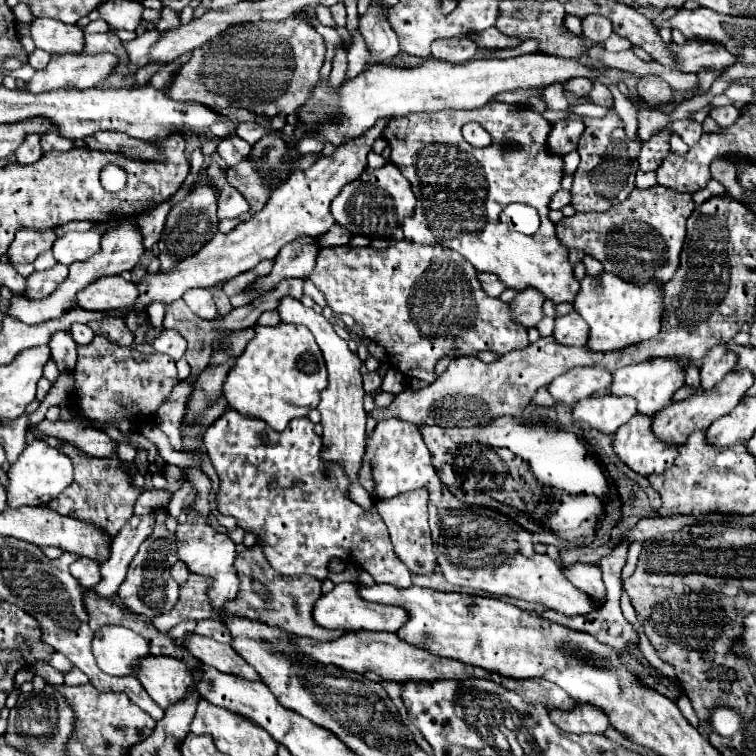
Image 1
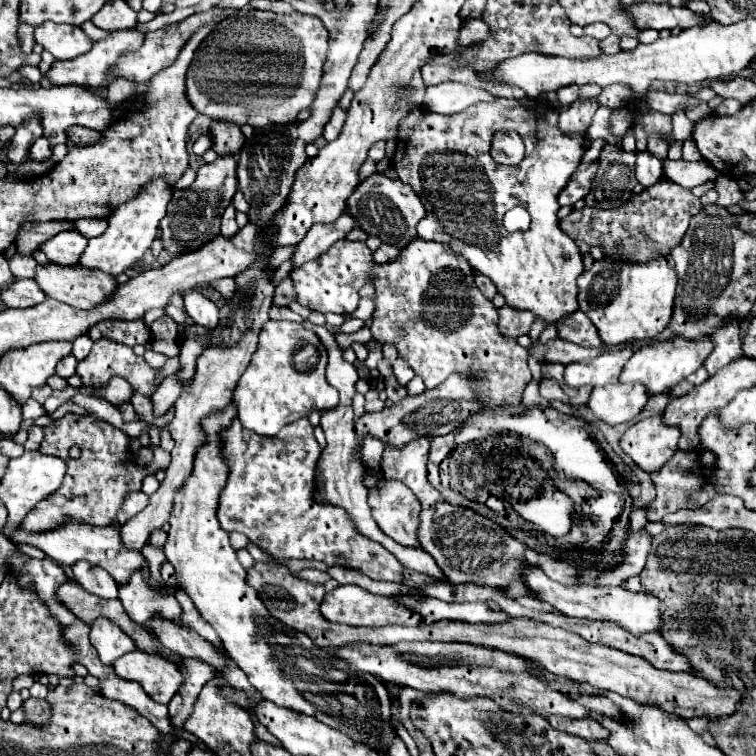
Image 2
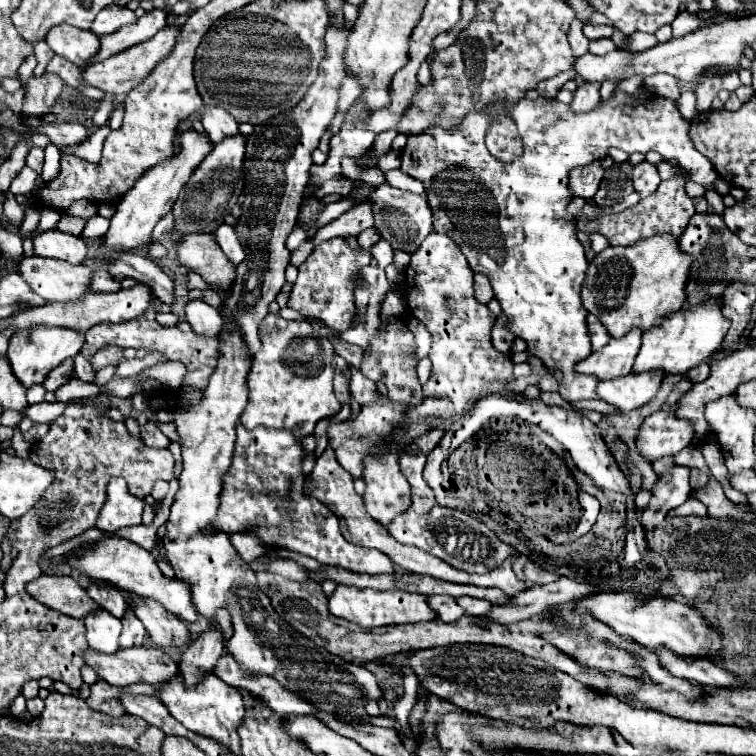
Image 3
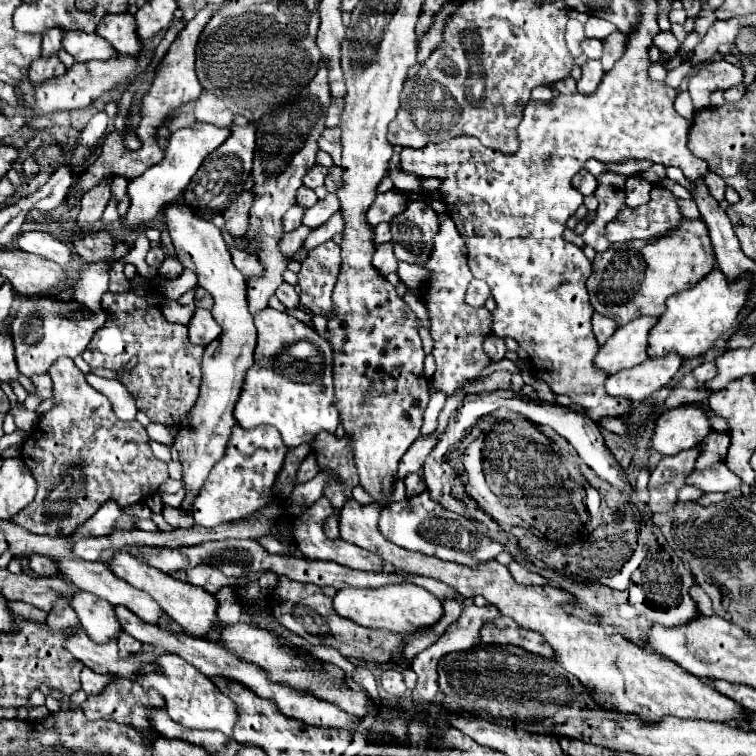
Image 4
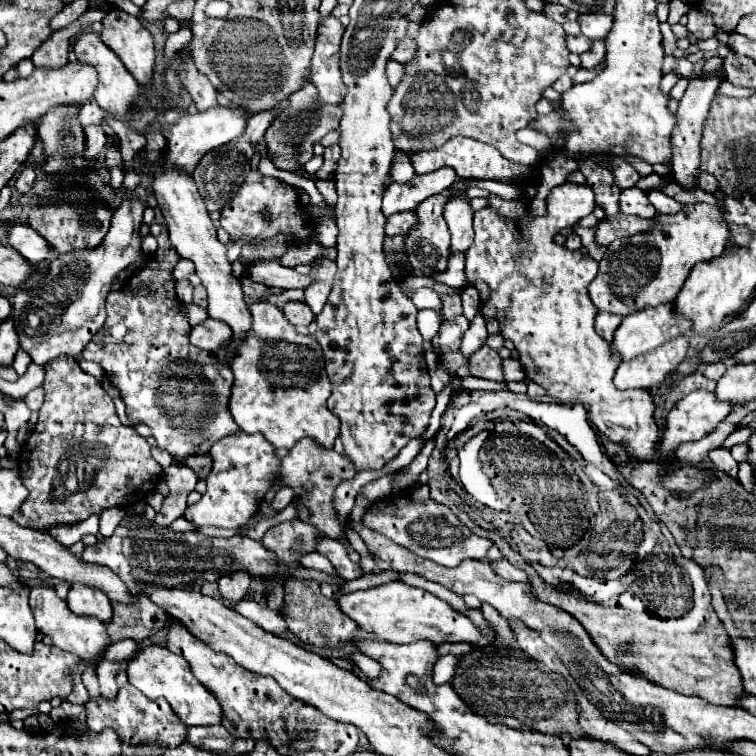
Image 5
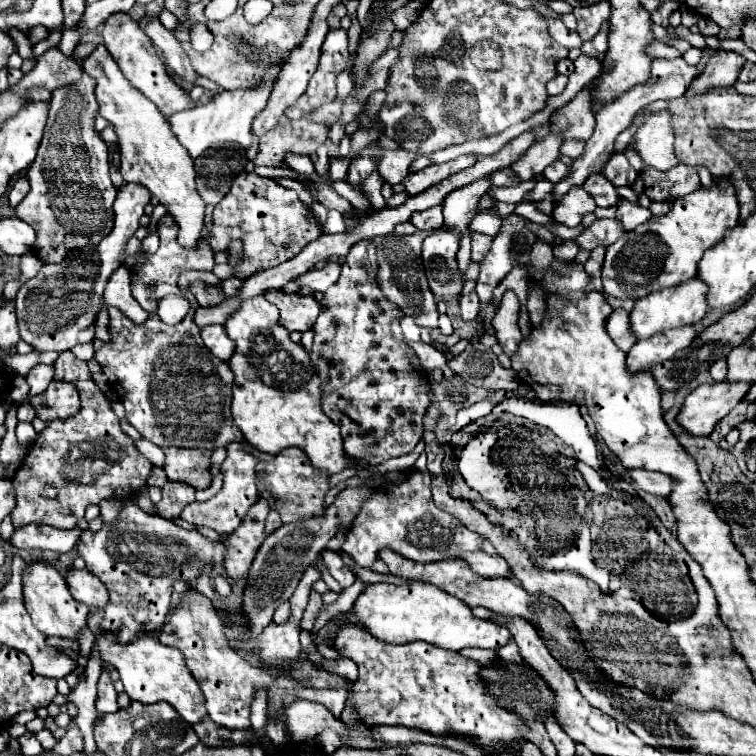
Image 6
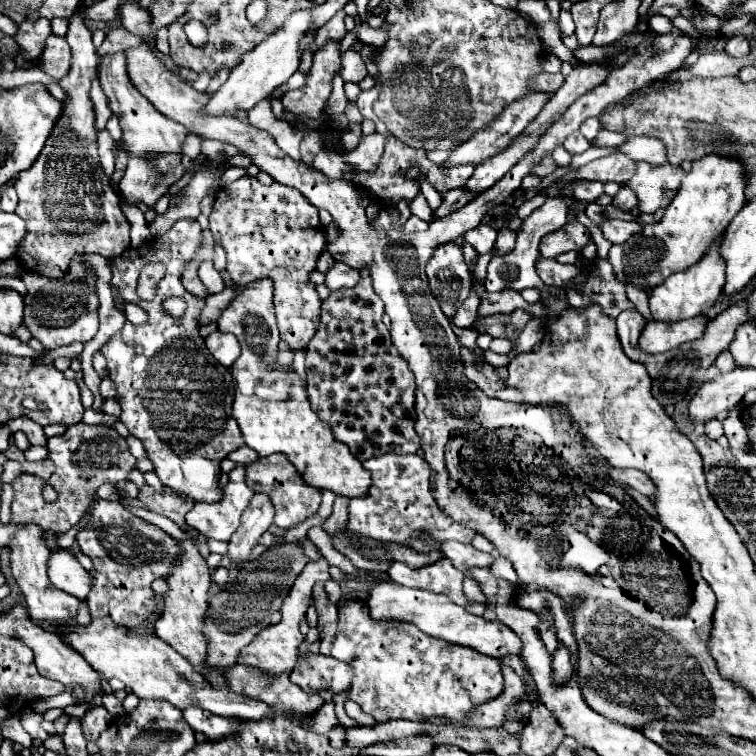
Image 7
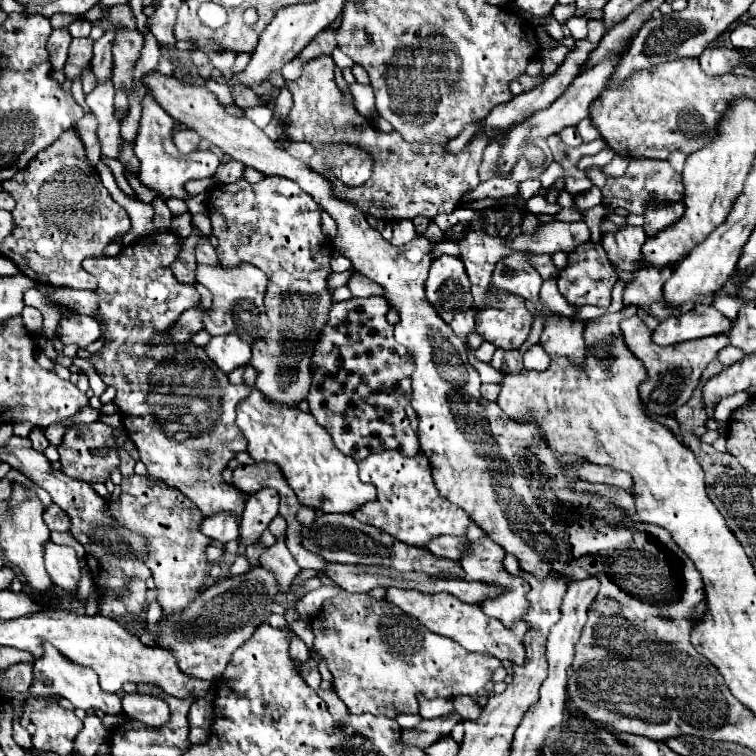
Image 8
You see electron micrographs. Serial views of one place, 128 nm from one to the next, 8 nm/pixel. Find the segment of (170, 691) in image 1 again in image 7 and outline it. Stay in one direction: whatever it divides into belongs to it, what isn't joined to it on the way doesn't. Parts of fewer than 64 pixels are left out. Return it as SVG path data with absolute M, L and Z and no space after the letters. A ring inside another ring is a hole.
M24 524L24 526L20 526L20 530L16 530L8 548L10 548L12 574L14 574L20 590L26 598L30 618L34 618L38 624L44 624L44 626L56 626L56 624L64 624L64 622L72 620L76 616L80 600L62 592L62 590L58 590L48 580L46 564L48 564L50 550L48 550L48 546L44 546L44 530L38 528L36 524Z

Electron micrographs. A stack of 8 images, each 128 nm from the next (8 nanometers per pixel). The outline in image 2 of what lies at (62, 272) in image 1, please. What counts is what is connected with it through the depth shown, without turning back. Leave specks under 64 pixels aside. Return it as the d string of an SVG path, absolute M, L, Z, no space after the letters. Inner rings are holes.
M16 280L2 290L2 304L6 308L30 308L44 302L46 294L34 280Z

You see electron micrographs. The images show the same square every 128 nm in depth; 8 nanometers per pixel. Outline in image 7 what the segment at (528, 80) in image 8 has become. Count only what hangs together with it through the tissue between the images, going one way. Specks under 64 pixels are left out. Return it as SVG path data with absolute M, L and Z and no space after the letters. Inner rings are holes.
M560 72L541 73L536 78L529 80L528 88L536 90L536 92L550 92L550 94L554 94L562 84L564 84L564 76Z

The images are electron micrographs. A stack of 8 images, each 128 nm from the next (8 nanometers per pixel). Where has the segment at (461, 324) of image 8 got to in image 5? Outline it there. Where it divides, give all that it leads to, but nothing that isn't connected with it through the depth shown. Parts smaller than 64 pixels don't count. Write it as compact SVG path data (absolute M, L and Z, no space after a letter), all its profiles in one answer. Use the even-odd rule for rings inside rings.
M470 284L464 288L462 292L462 314L472 320L476 316L476 310L478 310L478 304L480 304L480 296L478 296L478 290Z

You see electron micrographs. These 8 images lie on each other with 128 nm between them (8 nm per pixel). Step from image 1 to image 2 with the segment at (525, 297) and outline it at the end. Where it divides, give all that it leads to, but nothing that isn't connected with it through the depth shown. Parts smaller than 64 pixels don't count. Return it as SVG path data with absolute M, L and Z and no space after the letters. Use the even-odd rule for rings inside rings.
M502 306L498 310L498 326L500 326L500 334L504 334L506 338L518 338L522 334L528 334L534 322L534 316L530 312L520 312L514 310L510 306Z

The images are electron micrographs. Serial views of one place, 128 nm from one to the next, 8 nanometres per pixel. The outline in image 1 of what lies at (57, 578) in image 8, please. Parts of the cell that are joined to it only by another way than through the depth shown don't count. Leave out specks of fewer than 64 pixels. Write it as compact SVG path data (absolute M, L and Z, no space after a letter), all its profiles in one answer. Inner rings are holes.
M104 626L94 632L92 654L110 676L134 676L132 664L148 656L148 644L136 632L122 626Z

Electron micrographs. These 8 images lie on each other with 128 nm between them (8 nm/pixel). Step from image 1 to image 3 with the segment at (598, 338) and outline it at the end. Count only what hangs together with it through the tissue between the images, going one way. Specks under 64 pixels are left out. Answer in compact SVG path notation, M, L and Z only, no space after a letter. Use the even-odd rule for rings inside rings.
M670 234L640 240L636 246L610 246L590 262L582 304L608 328L612 338L622 338L632 328L648 330L668 312L684 306L690 268L692 258L680 250L680 238L670 238Z

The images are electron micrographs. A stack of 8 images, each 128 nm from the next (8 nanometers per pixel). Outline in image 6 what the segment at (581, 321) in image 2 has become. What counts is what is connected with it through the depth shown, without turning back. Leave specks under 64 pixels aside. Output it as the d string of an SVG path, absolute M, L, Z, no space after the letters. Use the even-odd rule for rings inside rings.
M622 308L614 310L614 312L610 314L610 318L608 318L606 328L608 328L608 334L610 334L610 338L614 340L614 344L616 344L622 352L628 352L630 346L634 344L634 342L632 342L632 328L628 326L628 312L622 310Z

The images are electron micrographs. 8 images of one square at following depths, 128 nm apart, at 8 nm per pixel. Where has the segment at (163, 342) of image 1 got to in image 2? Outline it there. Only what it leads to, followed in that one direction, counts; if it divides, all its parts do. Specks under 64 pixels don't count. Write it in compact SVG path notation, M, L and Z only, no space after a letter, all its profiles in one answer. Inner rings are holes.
M172 358L172 360L166 360L166 364L162 366L162 370L160 370L160 374L158 374L158 378L156 378L156 386L164 380L164 378L168 378L168 376L172 376L174 372L178 370L178 358Z

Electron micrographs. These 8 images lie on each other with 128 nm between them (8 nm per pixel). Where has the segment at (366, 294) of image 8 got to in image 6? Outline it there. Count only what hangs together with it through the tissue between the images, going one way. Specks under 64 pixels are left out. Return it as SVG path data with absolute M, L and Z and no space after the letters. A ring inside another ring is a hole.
M330 262L322 270L310 270L298 278L300 286L310 286L312 290L326 292L340 276L340 262Z

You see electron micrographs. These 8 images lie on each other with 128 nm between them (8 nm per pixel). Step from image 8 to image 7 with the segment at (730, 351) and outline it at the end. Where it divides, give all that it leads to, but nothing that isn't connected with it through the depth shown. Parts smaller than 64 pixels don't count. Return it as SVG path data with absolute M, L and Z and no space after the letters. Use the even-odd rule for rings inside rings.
M724 350L724 352L716 358L716 366L720 368L720 372L730 372L730 370L734 370L734 368L736 368L734 358L732 358L732 354L730 354L728 350Z

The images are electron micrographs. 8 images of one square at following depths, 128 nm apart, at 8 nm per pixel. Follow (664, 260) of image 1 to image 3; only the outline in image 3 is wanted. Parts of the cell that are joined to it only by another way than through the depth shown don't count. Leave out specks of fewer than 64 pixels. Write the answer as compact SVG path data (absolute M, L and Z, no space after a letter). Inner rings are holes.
M676 176L672 180L666 180L658 186L658 190L648 196L648 198L642 198L636 206L632 208L626 208L624 212L620 214L602 214L600 218L596 220L588 220L586 216L582 216L578 222L576 222L576 228L580 232L586 232L586 234L592 234L592 232L600 232L604 234L612 246L632 246L636 244L638 240L644 240L644 238L650 238L650 236L656 236L656 234L672 234L672 236L680 236L692 214L694 214L694 202L692 198L686 194L684 190L684 178L682 176Z

